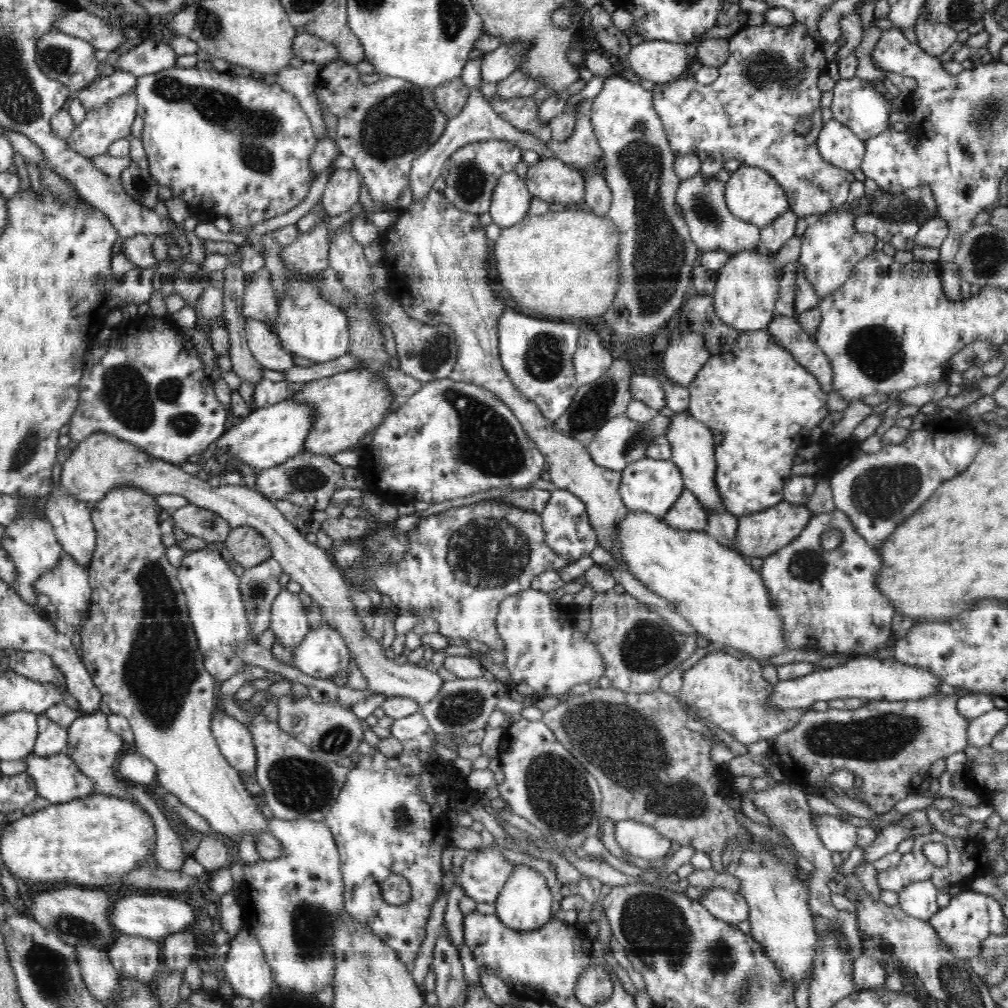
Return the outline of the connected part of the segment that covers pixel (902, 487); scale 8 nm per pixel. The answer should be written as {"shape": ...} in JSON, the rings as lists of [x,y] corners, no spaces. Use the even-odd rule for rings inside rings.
{"shape":[[[926,426],[911,432],[900,444],[886,445],[878,452],[860,453],[831,477],[835,508],[845,512],[855,531],[878,550],[896,526],[914,514],[944,480],[958,476],[972,464],[984,440],[985,436],[980,438],[962,430],[930,432]]]}

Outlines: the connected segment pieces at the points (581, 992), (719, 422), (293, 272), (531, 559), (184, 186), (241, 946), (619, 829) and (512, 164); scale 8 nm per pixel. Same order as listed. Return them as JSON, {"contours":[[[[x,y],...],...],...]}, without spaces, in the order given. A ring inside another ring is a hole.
{"contours":[[[[590,964],[578,978],[574,995],[578,1002],[587,1007],[596,1006],[610,998],[613,992],[612,981],[607,971],[598,964]]],[[[767,329],[743,331],[739,333],[738,340],[735,342],[734,348],[730,352],[722,356],[711,355],[708,362],[706,362],[696,375],[696,378],[694,378],[694,382],[688,386],[688,391],[690,391],[690,404],[688,408],[690,415],[696,418],[696,420],[706,424],[709,429],[719,430],[723,434],[723,440],[716,446],[716,450],[714,450],[714,458],[716,460],[714,481],[716,481],[716,488],[718,489],[718,493],[720,493],[720,497],[722,497],[722,507],[726,507],[726,512],[740,518],[755,512],[763,511],[764,509],[784,501],[784,483],[792,476],[790,468],[792,468],[794,464],[794,458],[796,458],[797,455],[796,450],[813,442],[810,437],[812,428],[818,426],[818,424],[830,414],[826,403],[828,402],[828,393],[822,391],[822,385],[820,385],[820,381],[816,379],[816,376],[808,372],[806,368],[798,363],[792,353],[774,343]]],[[[326,213],[309,233],[297,235],[294,242],[281,250],[281,260],[290,273],[290,284],[281,298],[277,317],[269,328],[280,339],[282,348],[295,356],[325,363],[348,353],[349,320],[340,307],[326,301],[320,293],[319,277],[330,268],[328,237],[331,216]]],[[[485,500],[467,506],[451,507],[441,513],[423,518],[410,533],[410,550],[398,562],[384,562],[366,568],[370,584],[381,595],[390,596],[400,615],[417,618],[431,617],[438,622],[439,633],[453,638],[485,643],[492,650],[503,652],[505,646],[498,635],[496,620],[502,600],[530,588],[532,580],[546,570],[558,570],[576,560],[556,554],[545,541],[540,515],[516,508],[507,502]]],[[[172,67],[165,68],[154,74],[137,77],[135,84],[135,93],[138,99],[137,116],[141,116],[143,120],[143,134],[141,141],[146,150],[148,157],[148,172],[153,180],[172,189],[174,197],[183,199],[190,209],[191,215],[205,215],[209,219],[214,217],[227,217],[230,220],[232,233],[241,233],[244,238],[247,236],[247,228],[262,221],[273,219],[274,217],[288,214],[292,208],[296,208],[306,200],[312,183],[314,183],[314,173],[310,169],[310,156],[317,144],[317,137],[314,135],[312,123],[300,107],[300,103],[296,96],[289,91],[285,91],[280,85],[268,85],[260,81],[254,80],[252,76],[236,77],[229,73],[220,73],[218,71],[200,69],[197,67]]],[[[242,926],[229,942],[223,970],[236,994],[263,1000],[270,993],[273,976],[256,935]]],[[[634,819],[615,821],[615,839],[626,853],[646,860],[670,856],[672,841],[664,838],[654,827]]],[[[480,140],[476,143],[466,144],[466,146],[459,148],[447,159],[444,168],[442,168],[440,176],[446,181],[447,188],[443,192],[450,203],[461,209],[463,212],[470,212],[476,215],[482,215],[489,212],[493,193],[496,189],[499,179],[510,172],[515,172],[516,165],[522,162],[523,148],[514,145],[513,143],[502,142],[502,140]]]]}

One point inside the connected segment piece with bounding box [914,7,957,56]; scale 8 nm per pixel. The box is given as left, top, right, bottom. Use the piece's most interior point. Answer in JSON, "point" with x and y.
{"point":[935,38]}

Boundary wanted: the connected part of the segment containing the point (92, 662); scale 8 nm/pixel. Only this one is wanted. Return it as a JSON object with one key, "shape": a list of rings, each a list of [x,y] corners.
{"shape":[[[134,486],[110,490],[96,500],[94,509],[90,510],[96,546],[88,568],[92,594],[88,622],[82,630],[80,658],[93,684],[102,693],[99,710],[105,715],[121,714],[129,720],[136,752],[156,765],[158,784],[205,818],[214,832],[231,839],[253,834],[258,840],[260,834],[268,832],[268,819],[262,815],[259,797],[246,789],[244,778],[226,761],[211,733],[218,683],[206,671],[197,646],[187,600],[177,579],[178,569],[166,558],[166,546],[162,543],[158,522],[159,510],[154,495]]]}

